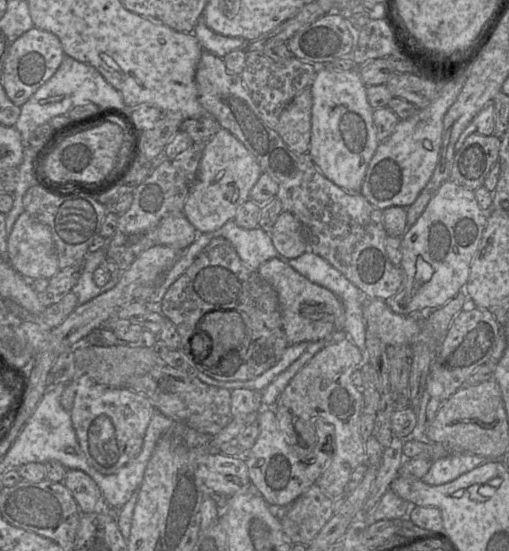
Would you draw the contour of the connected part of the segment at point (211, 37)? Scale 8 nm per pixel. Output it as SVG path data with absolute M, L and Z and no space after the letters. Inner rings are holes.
M201 16L197 21L193 34L200 42L203 50L209 51L223 59L229 52L239 49L246 50L247 41L239 37L224 36L211 30Z

